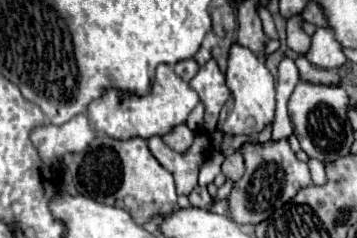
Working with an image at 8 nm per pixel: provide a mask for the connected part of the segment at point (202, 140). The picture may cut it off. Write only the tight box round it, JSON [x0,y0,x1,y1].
[148,131,212,195]

